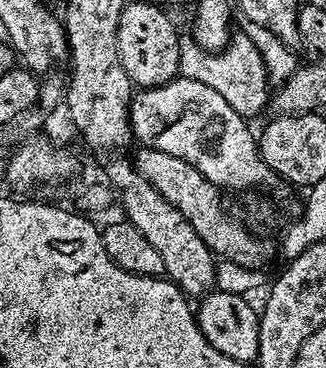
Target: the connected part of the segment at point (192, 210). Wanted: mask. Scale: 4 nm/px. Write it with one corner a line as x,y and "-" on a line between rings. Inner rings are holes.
139,148
139,151
133,154
133,161
141,176
145,176
145,180
149,180
149,184
155,186
157,192
161,192
161,196
165,196
165,200
169,200
169,204
173,204
173,208
177,208
181,216
185,216
185,220
189,220
189,224
193,224
193,232
197,232
197,236
201,236
201,240
205,240
208,248
220,259
250,268
269,261
273,256
276,257
276,247
271,247
265,239
258,238
254,229
246,230
226,210
222,206
224,195
220,187
205,180
205,176
201,176
197,168
185,164
185,160
177,160
177,156
169,156
169,152
157,152
146,148

